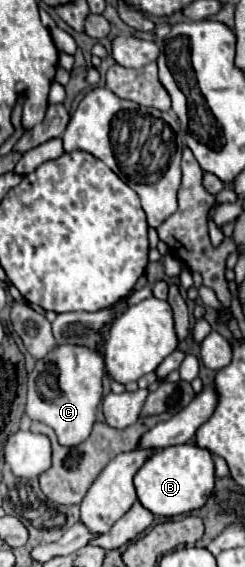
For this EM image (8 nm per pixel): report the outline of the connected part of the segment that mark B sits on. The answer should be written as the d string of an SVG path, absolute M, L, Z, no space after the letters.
M179 444L169 446L153 454L143 468L135 474L135 490L139 502L155 516L173 518L181 514L189 514L193 510L203 508L209 494L213 492L215 472L211 452L197 448L195 444Z

